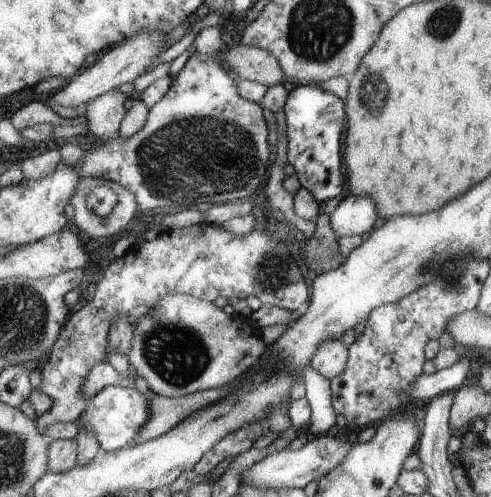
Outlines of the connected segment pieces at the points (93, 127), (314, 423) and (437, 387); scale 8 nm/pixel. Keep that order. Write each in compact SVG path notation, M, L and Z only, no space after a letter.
M115 90L101 95L94 101L85 104L87 110L85 117L89 122L87 129L105 143L119 137L123 119L128 111L125 110L125 100L127 100L127 97L128 96L125 93L120 93L118 90Z
M311 365L305 369L306 400L311 408L309 428L311 436L326 435L337 424L332 403L332 380L317 372Z
M468 358L460 359L452 367L439 369L431 375L422 374L408 393L411 393L417 401L428 403L440 394L455 392L455 388L459 388L467 378L469 362Z

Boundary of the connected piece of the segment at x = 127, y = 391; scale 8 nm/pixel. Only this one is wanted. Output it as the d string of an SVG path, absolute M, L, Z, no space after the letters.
M109 385L88 400L87 408L73 423L78 425L80 431L85 429L96 435L102 452L125 448L129 443L134 443L144 426L148 425L153 397L155 392L151 390L141 394L135 388Z

